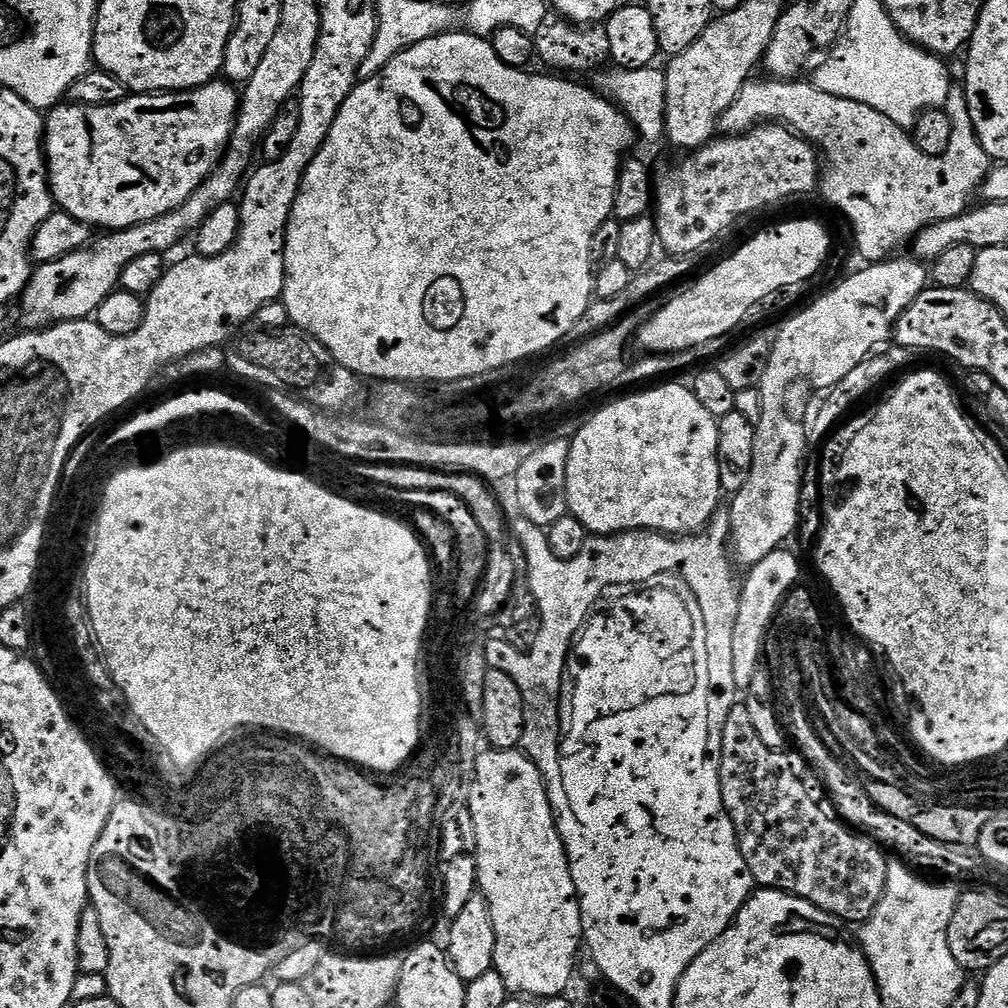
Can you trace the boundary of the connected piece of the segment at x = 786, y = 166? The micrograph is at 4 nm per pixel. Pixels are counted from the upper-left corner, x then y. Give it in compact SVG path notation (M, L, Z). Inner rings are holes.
M760 122L749 127L741 136L713 138L701 148L695 149L681 164L664 168L654 176L654 219L659 247L670 256L690 256L699 248L716 240L739 216L756 212L767 204L776 204L787 196L804 196L817 191L822 180L820 160L813 141L791 128L775 122Z

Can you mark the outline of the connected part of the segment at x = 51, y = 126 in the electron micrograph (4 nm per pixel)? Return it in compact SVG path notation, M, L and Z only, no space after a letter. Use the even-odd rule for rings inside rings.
M220 78L185 92L132 94L98 106L61 102L47 113L44 121L44 155L53 201L59 211L69 212L96 230L133 228L170 214L216 171L232 139L237 111L237 89Z

